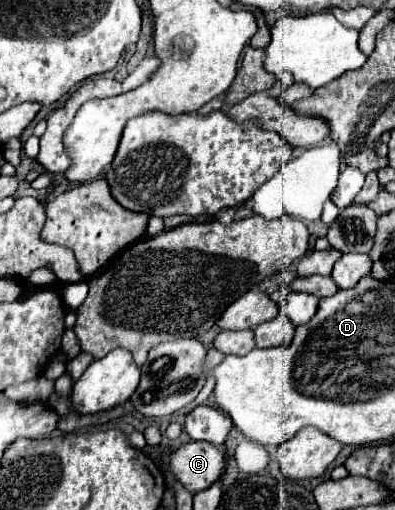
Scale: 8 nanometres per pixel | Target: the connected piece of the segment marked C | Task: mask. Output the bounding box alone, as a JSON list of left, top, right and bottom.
[169,441,225,493]

